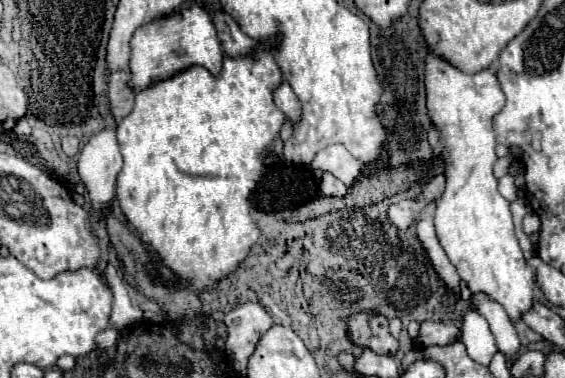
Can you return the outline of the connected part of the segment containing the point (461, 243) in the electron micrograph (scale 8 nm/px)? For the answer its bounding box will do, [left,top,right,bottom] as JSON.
[425,50,535,320]

